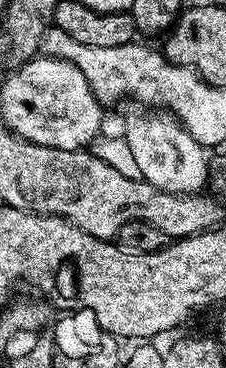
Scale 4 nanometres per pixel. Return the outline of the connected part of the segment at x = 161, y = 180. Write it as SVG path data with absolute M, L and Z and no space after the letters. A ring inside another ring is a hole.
M141 102L126 104L123 139L138 164L140 178L161 191L174 194L200 194L209 177L206 148L183 127L161 129L161 119Z

